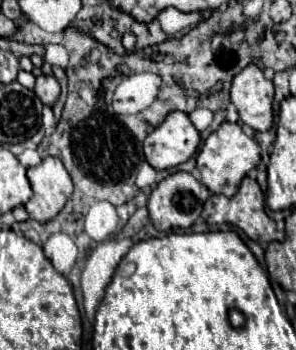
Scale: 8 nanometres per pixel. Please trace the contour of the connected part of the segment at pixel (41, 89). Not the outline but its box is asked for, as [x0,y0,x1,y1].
[35,75,59,107]

